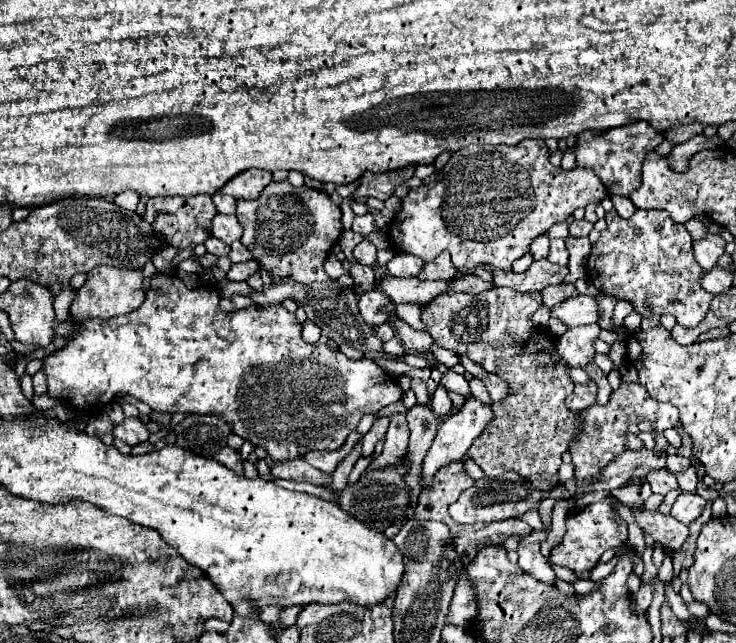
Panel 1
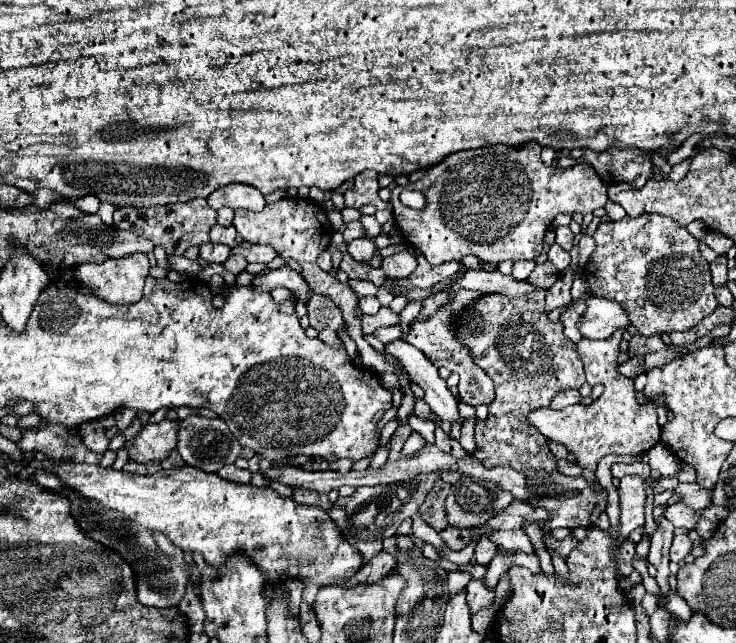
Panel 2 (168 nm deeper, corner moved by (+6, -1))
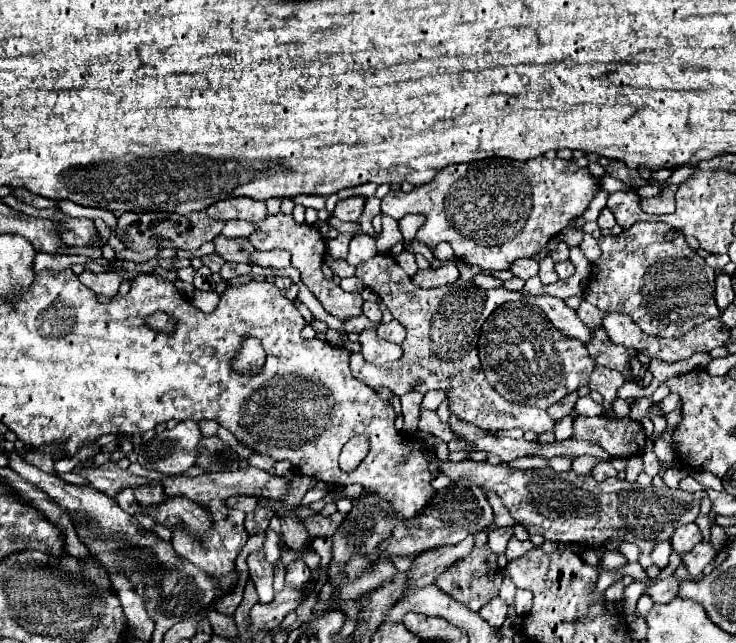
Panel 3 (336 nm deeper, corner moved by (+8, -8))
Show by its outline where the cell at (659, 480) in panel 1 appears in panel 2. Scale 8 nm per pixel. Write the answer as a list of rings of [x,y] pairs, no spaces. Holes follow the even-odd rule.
[[[679,483],[675,495],[681,495],[683,501],[685,501],[691,509],[701,511],[701,509],[711,507],[713,489],[705,489],[705,487],[701,487],[701,485],[697,485],[697,483]]]

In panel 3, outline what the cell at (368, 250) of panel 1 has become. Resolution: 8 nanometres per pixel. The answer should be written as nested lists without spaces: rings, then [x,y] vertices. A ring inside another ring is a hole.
[[[357,232],[349,244],[349,254],[347,254],[347,262],[351,266],[359,266],[367,260],[371,260],[373,256],[377,254],[377,248],[375,248],[375,240],[369,236],[369,234],[363,234],[363,232]]]

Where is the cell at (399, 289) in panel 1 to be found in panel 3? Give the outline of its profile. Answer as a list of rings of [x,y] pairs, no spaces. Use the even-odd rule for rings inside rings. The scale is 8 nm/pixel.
[[[541,294],[541,296],[525,296],[523,300],[527,304],[539,306],[545,312],[545,316],[553,322],[553,326],[559,328],[561,332],[569,334],[571,338],[581,340],[583,344],[589,342],[589,336],[591,336],[589,328],[577,318],[575,310],[565,306],[565,302],[561,298],[555,298],[555,296],[549,296],[549,294]]]

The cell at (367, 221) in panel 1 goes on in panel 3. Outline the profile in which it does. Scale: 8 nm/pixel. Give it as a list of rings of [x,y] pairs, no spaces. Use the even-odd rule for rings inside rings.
[[[339,234],[337,238],[327,238],[327,254],[333,258],[345,258],[351,242],[351,234]]]

